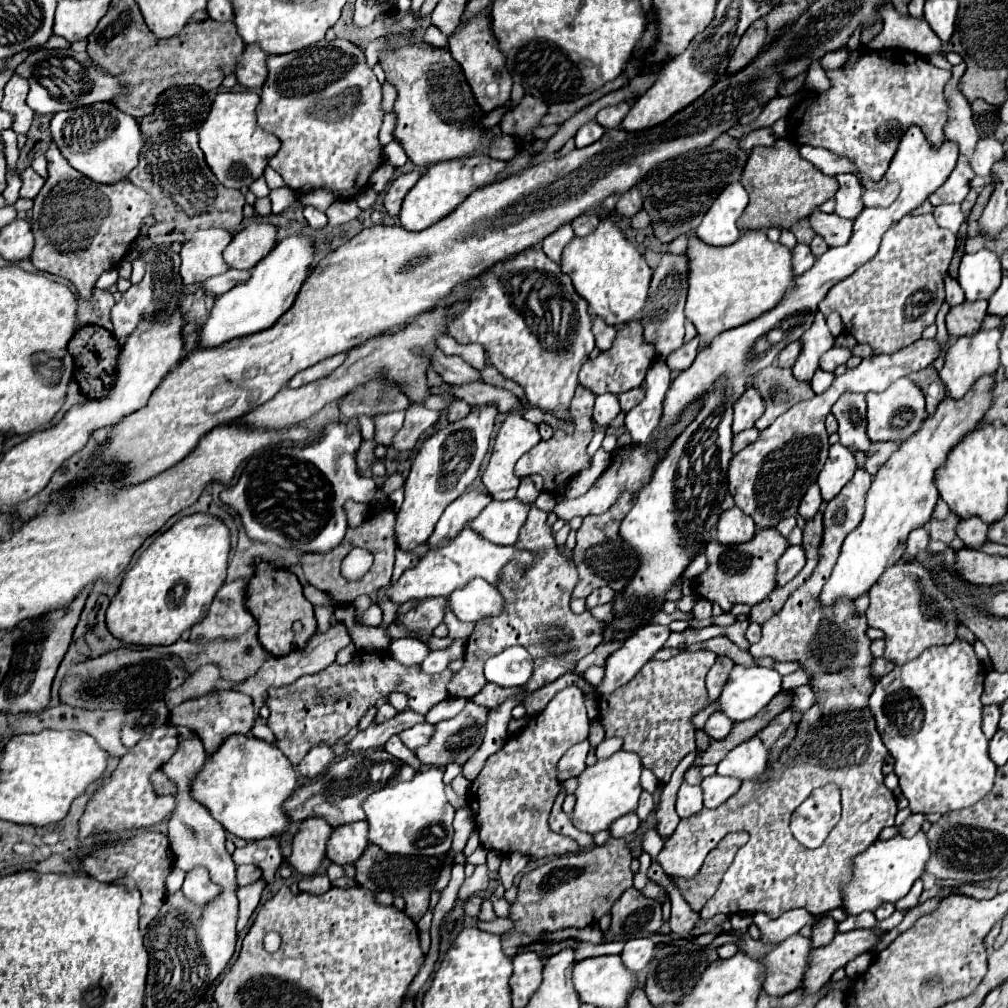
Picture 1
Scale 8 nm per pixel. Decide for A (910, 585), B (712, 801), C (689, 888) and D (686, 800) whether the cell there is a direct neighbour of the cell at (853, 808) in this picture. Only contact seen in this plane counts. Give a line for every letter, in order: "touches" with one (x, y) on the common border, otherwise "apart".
A: touches (866, 620)
B: touches (726, 800)
C: touches (705, 859)
D: touches (693, 815)

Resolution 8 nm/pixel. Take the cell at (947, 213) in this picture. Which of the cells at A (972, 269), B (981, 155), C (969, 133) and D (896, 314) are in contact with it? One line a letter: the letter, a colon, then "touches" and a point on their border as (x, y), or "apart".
A: apart
B: apart
C: apart
D: touches (942, 226)

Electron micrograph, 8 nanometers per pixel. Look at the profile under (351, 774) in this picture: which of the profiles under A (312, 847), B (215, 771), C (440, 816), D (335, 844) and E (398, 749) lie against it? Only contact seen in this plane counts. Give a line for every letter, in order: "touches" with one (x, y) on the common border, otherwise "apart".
A: touches (319, 817)
B: touches (288, 798)
C: touches (381, 789)
D: touches (348, 822)
E: touches (400, 759)

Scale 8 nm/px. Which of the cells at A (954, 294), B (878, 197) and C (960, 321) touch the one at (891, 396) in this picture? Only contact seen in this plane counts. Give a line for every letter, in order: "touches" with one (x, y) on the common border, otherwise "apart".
A: apart
B: apart
C: apart

